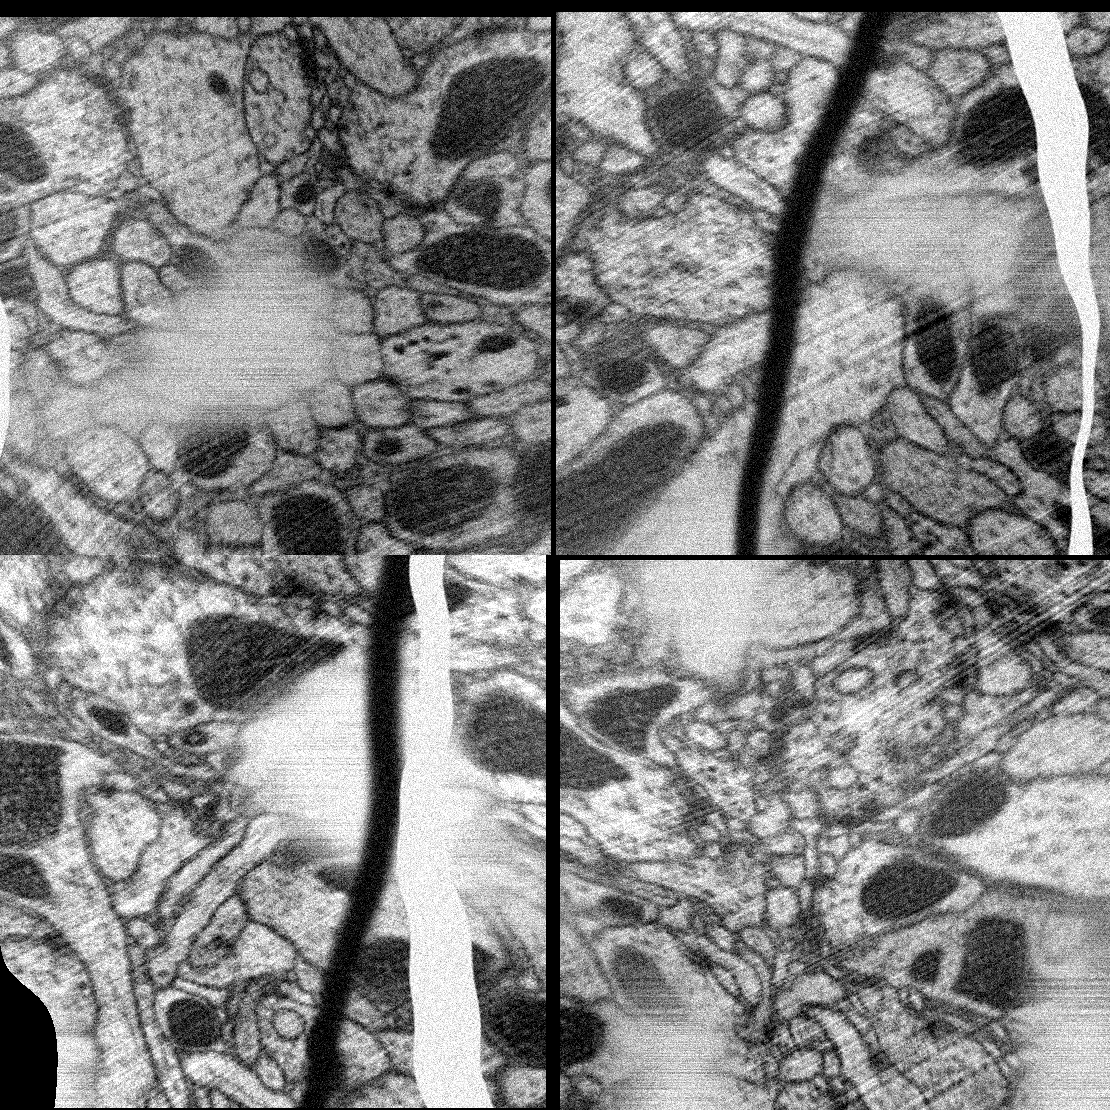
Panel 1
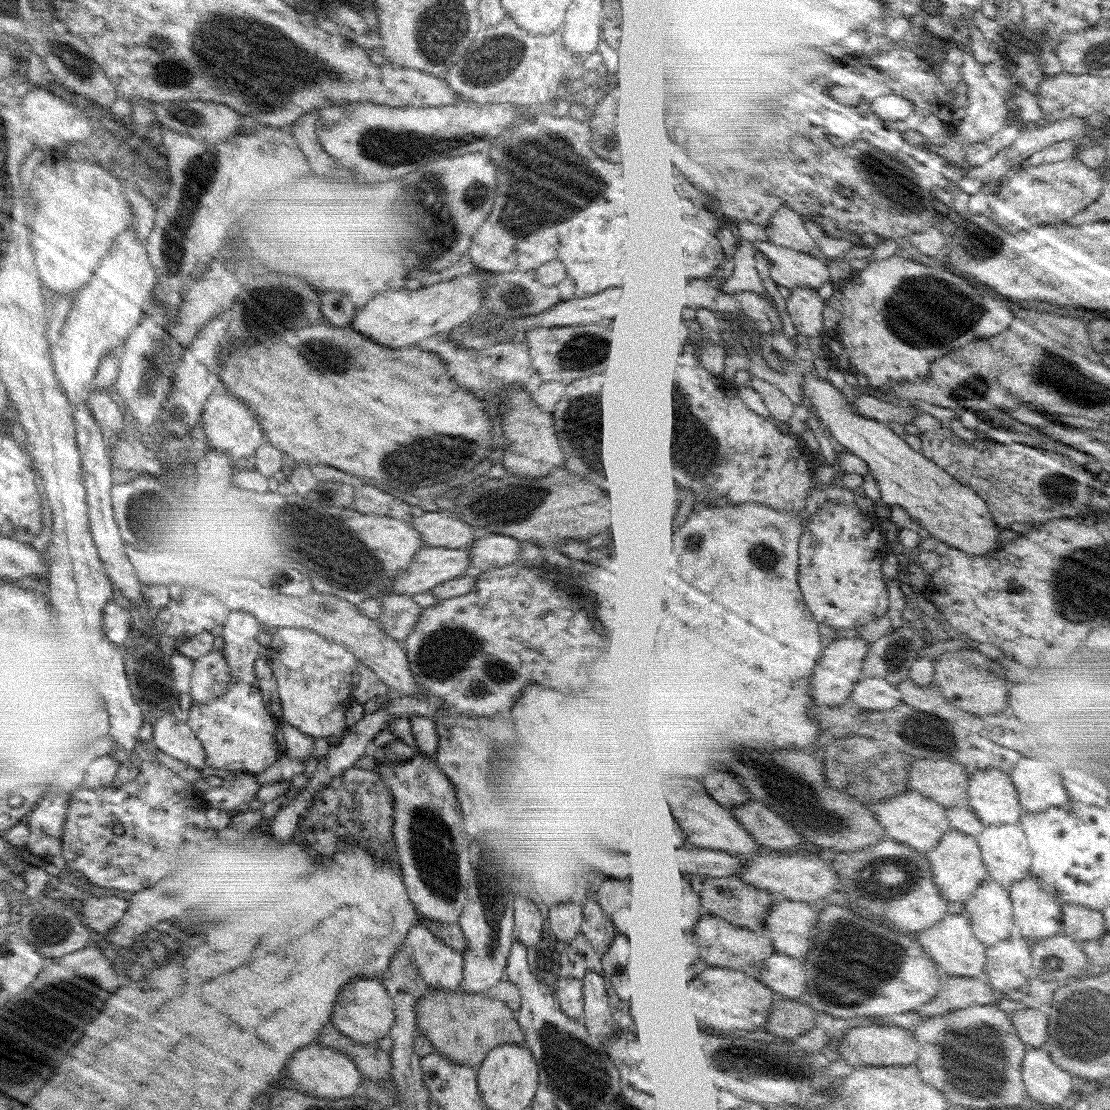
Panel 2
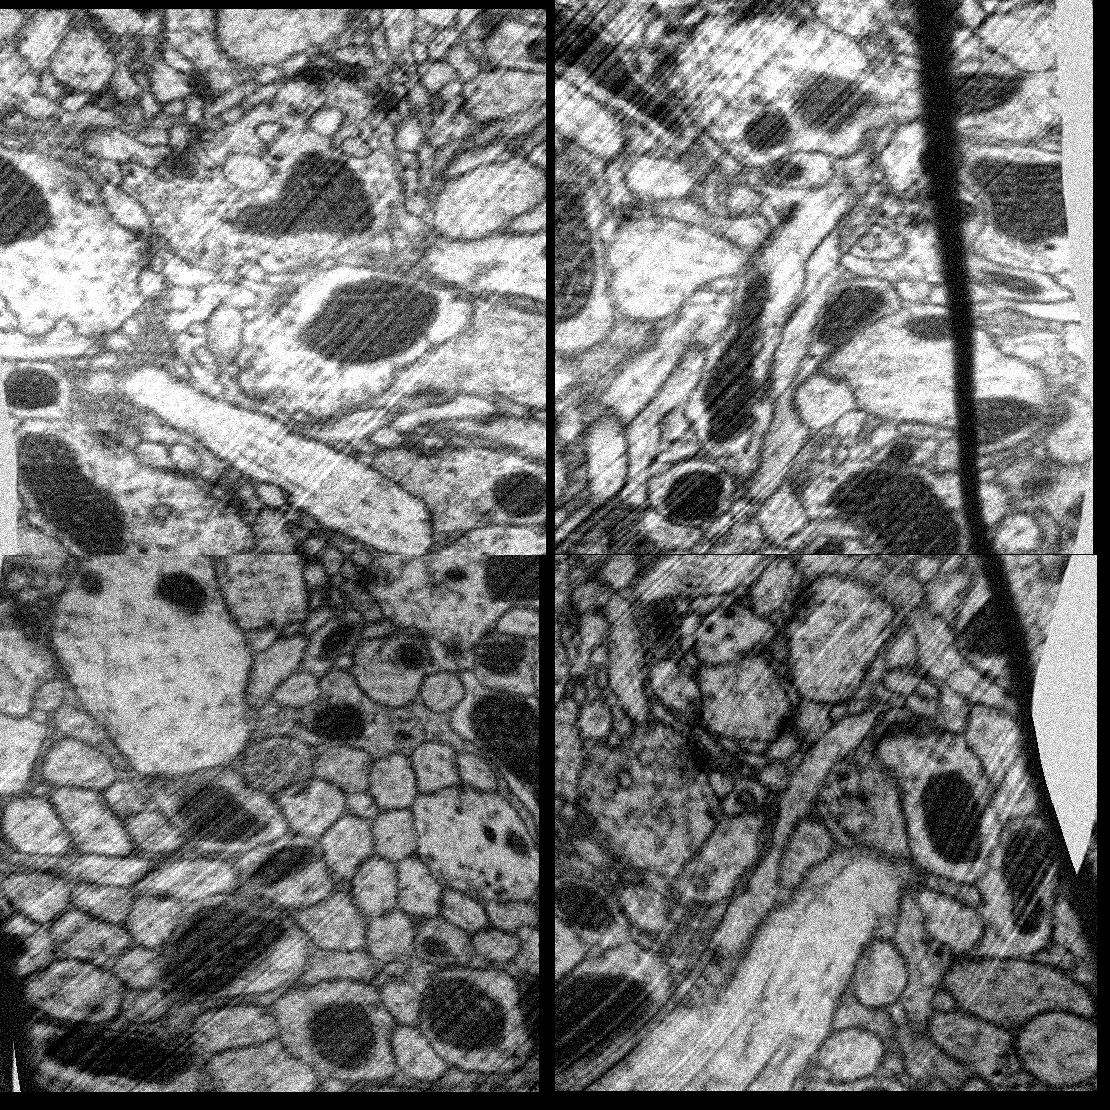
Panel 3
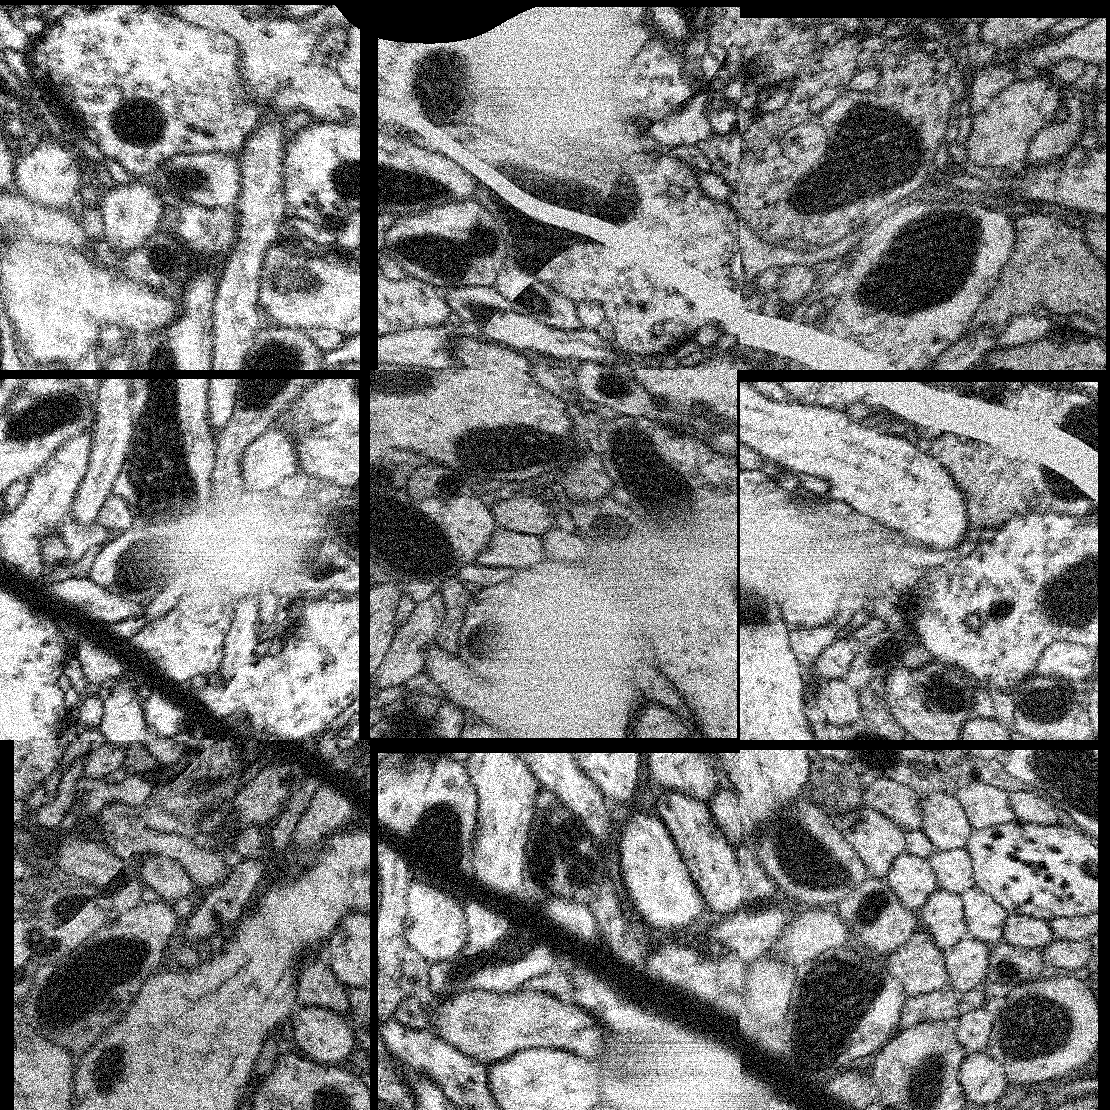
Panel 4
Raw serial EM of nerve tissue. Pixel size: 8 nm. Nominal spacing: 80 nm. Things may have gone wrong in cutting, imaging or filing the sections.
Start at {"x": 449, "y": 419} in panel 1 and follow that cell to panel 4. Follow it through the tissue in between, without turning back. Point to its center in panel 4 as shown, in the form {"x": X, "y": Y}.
{"x": 1026, "y": 932}

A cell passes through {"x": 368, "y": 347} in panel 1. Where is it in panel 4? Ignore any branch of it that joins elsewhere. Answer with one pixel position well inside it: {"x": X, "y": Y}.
{"x": 953, "y": 868}

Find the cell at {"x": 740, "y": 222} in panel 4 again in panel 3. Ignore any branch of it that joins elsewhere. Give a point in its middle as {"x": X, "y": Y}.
{"x": 179, "y": 273}

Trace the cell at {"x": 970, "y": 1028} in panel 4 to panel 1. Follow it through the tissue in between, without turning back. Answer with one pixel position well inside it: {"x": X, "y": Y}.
{"x": 368, "y": 503}

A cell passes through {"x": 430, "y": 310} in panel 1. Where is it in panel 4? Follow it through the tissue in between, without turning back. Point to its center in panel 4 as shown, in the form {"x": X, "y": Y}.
{"x": 1031, "y": 807}

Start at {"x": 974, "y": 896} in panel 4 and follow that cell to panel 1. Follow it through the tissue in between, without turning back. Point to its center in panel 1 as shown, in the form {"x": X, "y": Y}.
{"x": 381, "y": 406}

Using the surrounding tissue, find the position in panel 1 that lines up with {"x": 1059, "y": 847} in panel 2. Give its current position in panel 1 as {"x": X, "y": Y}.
{"x": 414, "y": 353}

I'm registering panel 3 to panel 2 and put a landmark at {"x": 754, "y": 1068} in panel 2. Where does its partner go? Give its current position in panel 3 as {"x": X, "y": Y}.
{"x": 96, "y": 1062}

